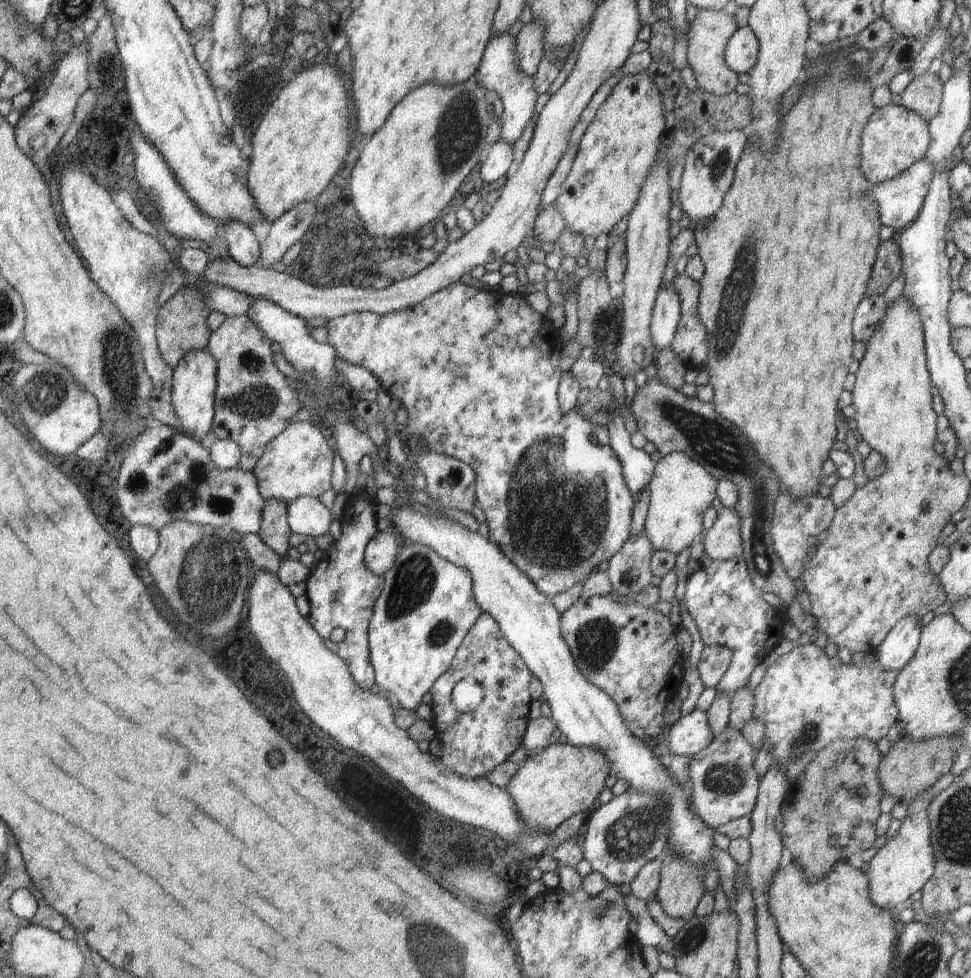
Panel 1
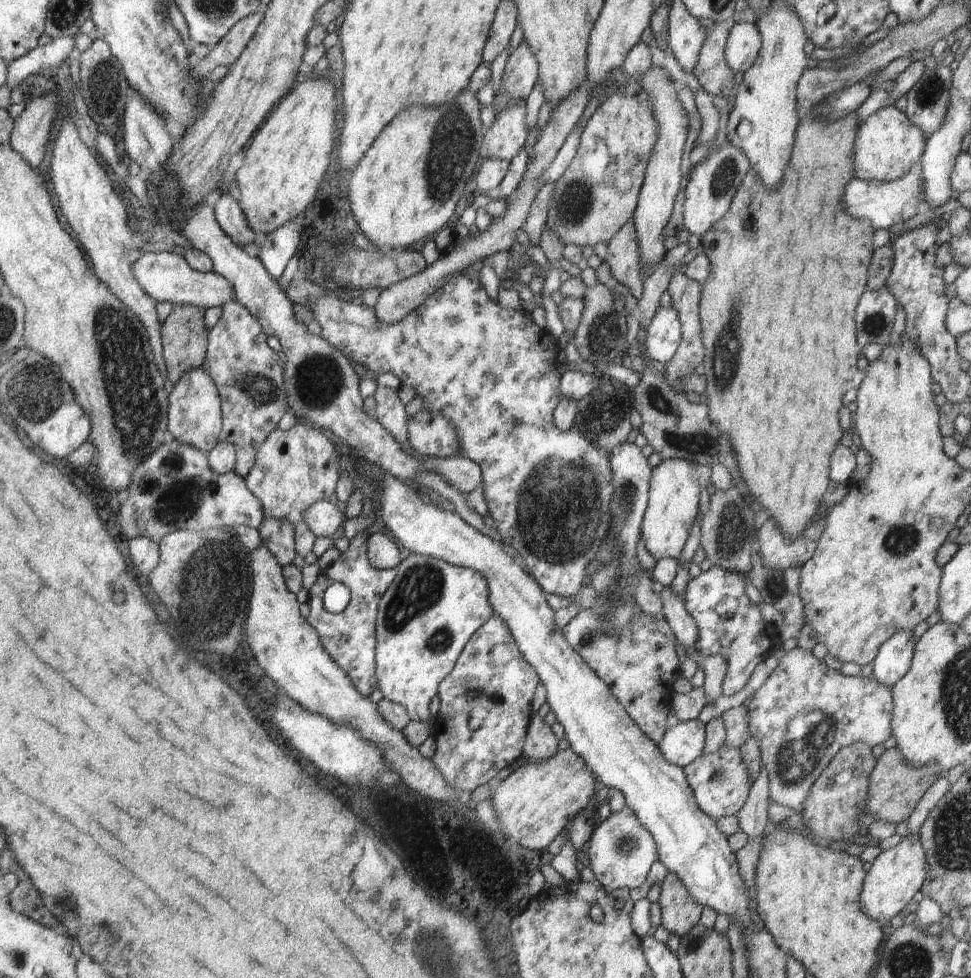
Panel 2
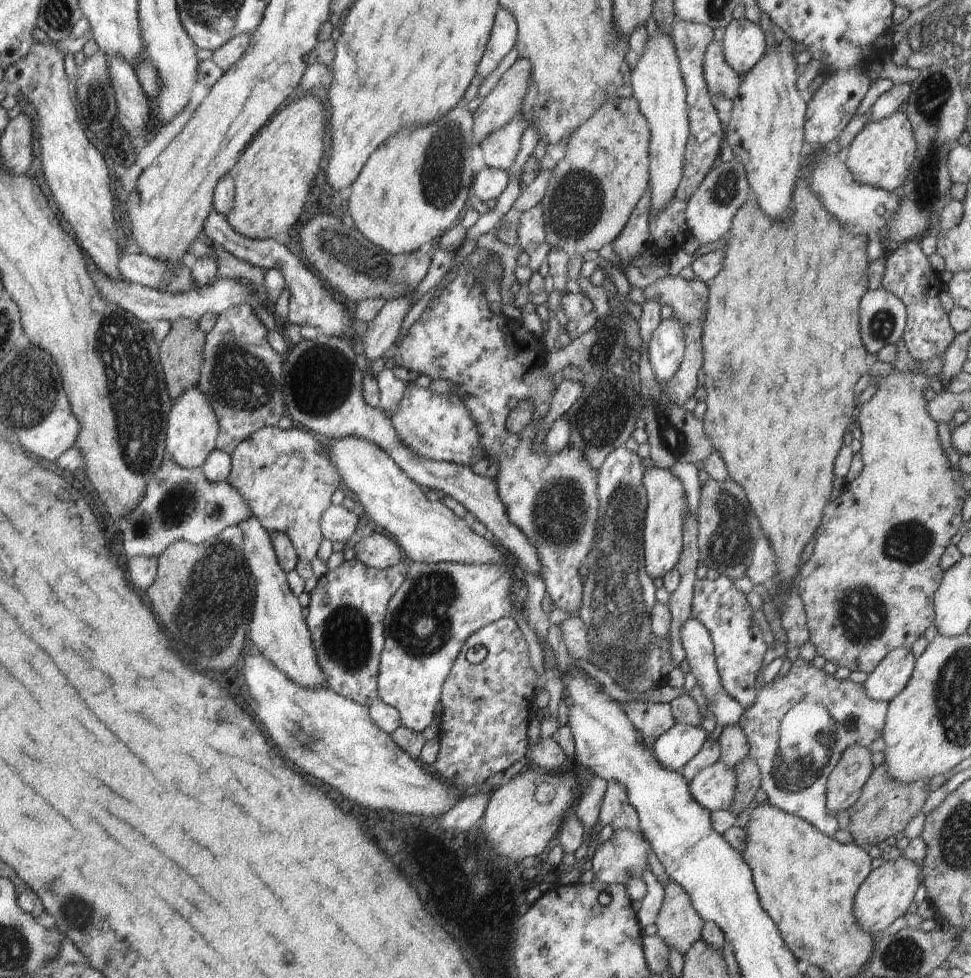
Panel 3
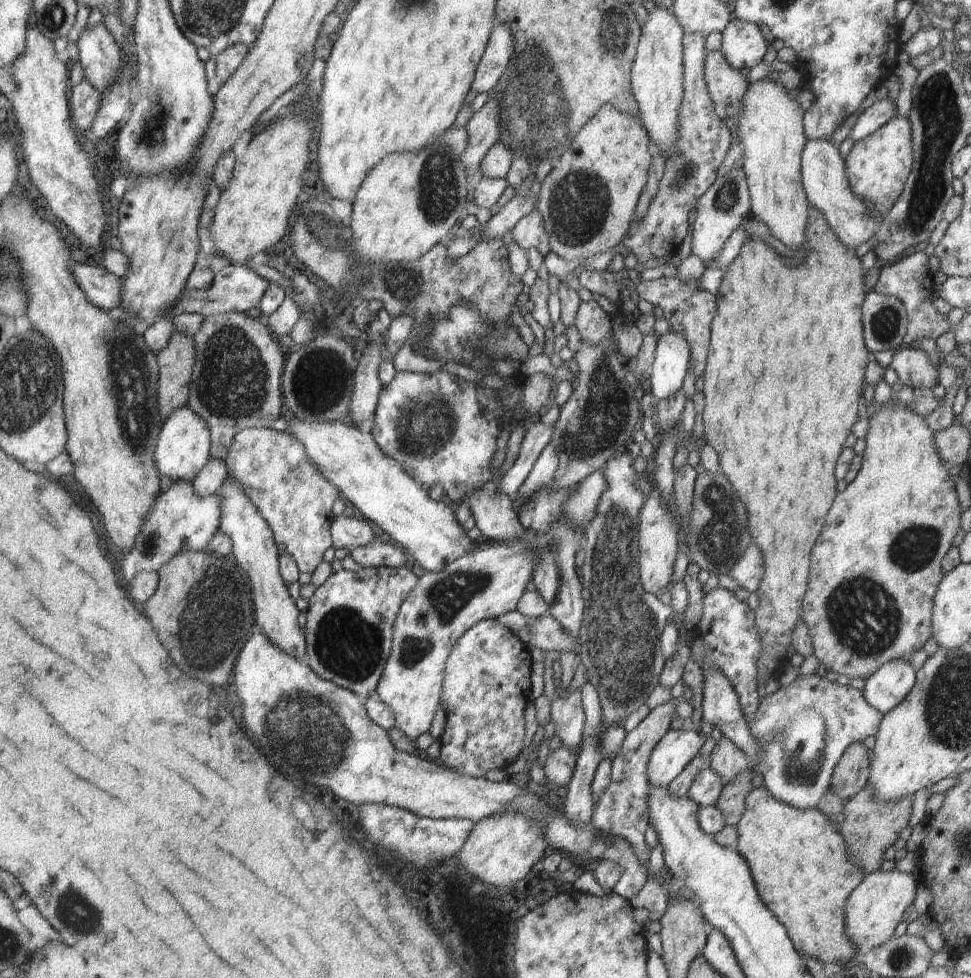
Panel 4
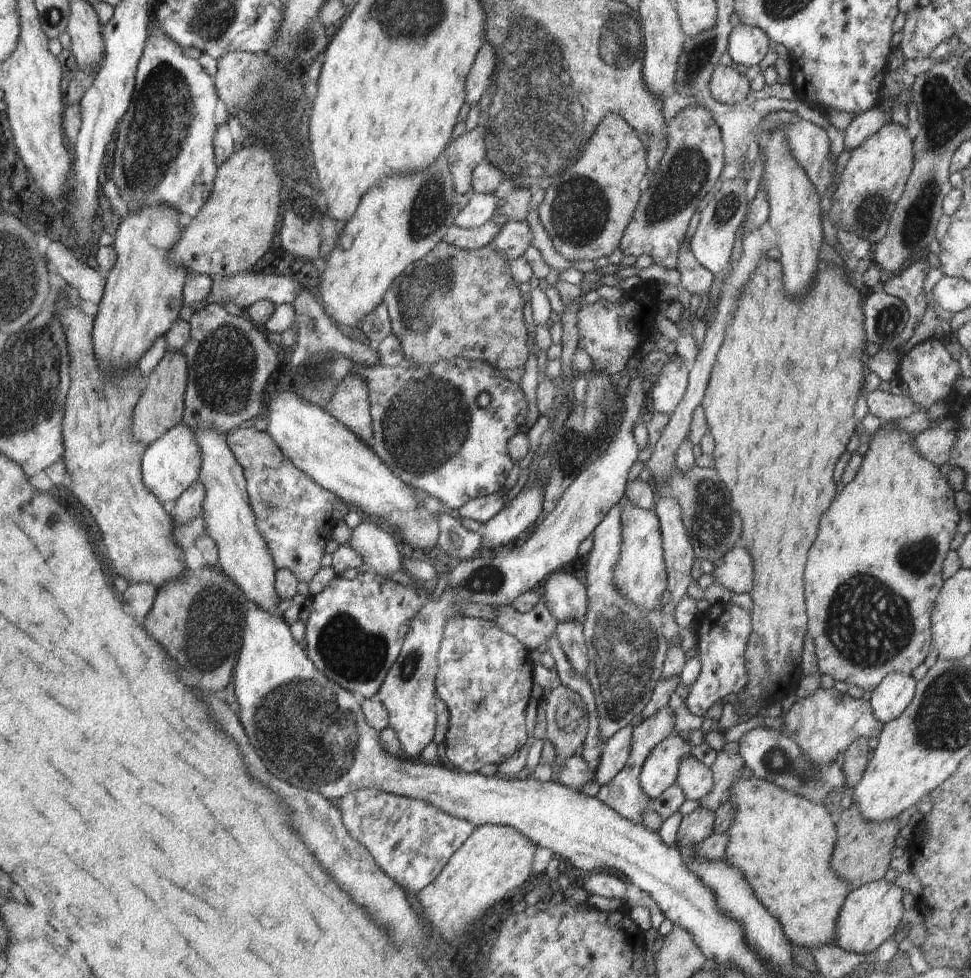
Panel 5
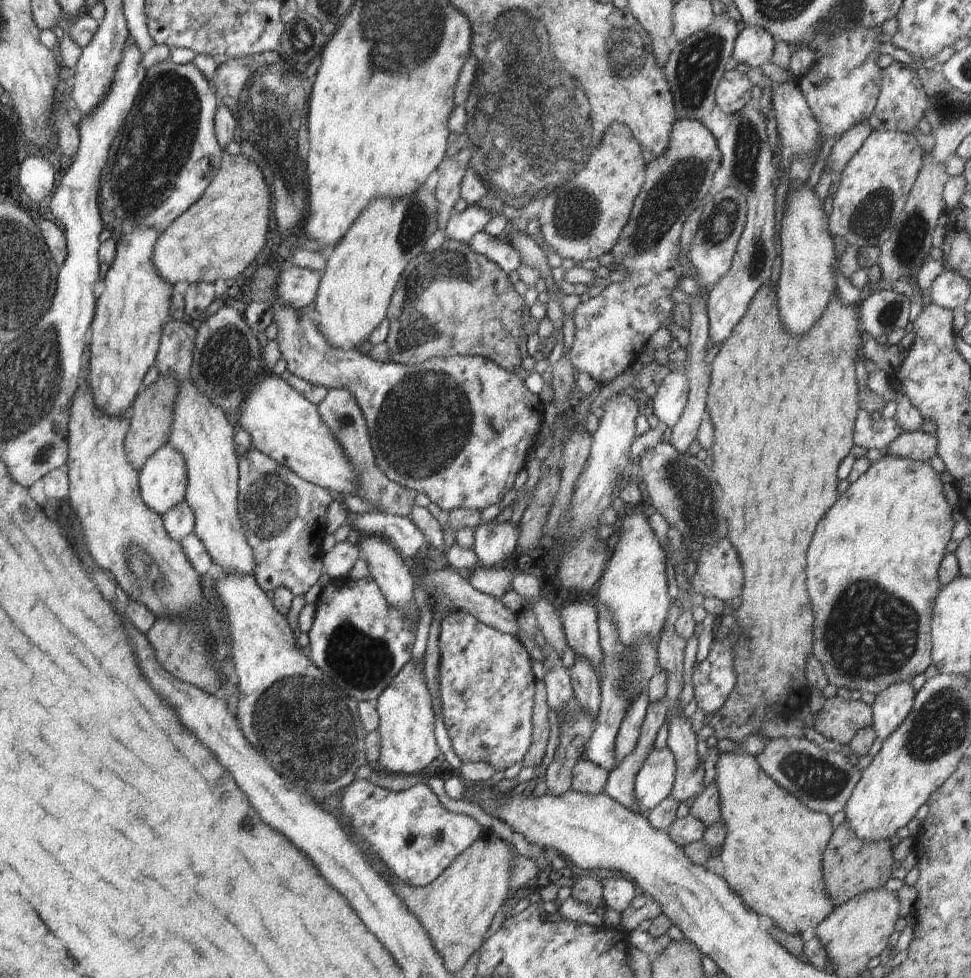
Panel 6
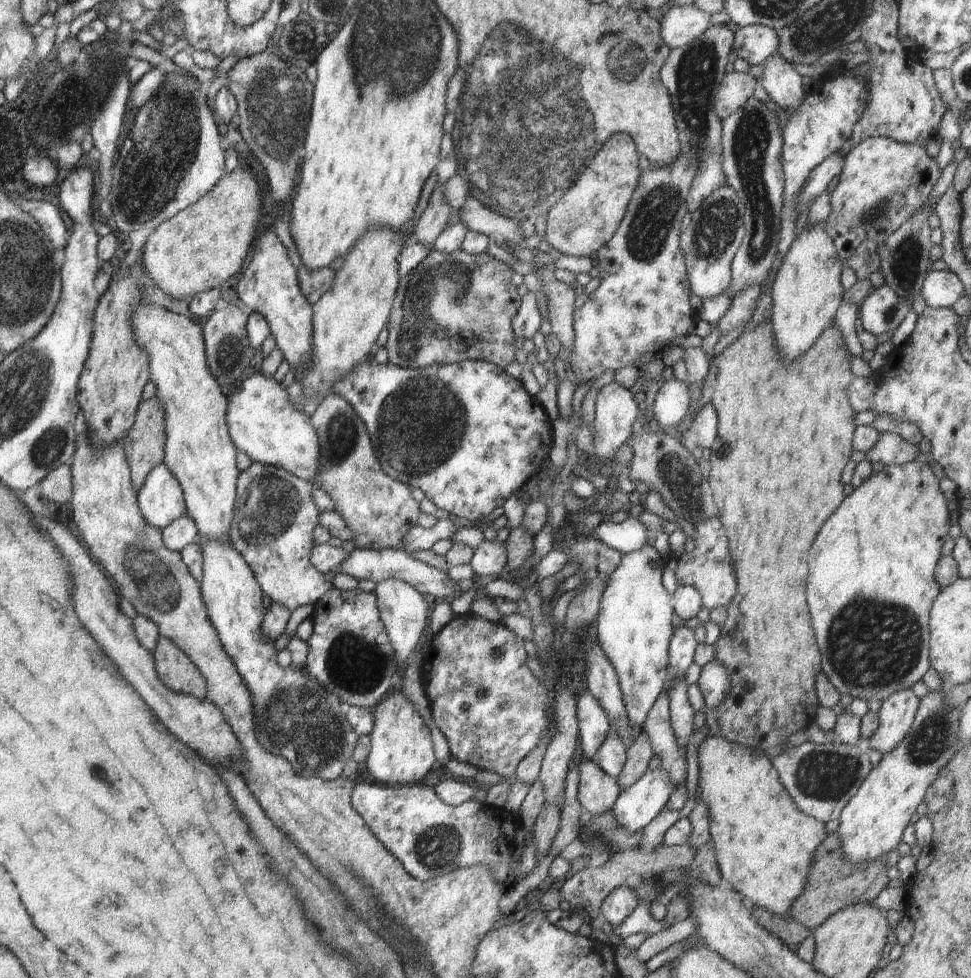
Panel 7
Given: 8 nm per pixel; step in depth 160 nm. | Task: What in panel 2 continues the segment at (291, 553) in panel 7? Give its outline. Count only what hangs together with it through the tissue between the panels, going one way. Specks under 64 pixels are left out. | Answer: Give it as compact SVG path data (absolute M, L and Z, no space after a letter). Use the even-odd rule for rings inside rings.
M297 422L288 431L276 429L271 432L264 442L258 447L254 466L243 478L246 486L262 504L263 515L275 519L286 519L295 527L295 549L297 554L304 557L312 552L314 540L317 537L304 522L304 511L319 500L329 499L334 494L339 479L339 465L337 463L337 452L334 450L330 439L318 428L305 423Z

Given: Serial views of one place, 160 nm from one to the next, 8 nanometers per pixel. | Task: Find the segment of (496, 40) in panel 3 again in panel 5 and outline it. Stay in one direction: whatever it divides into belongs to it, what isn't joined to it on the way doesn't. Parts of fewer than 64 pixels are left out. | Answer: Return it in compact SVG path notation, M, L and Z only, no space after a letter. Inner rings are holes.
M486 41L478 51L465 82L465 101L470 106L479 104L479 100L491 85L496 66L497 54L494 47Z

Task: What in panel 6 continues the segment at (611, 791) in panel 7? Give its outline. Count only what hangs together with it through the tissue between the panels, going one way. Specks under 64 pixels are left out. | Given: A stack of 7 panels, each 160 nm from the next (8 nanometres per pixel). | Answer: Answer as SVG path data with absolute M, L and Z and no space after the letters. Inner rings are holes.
M586 757L574 765L572 774L571 788L587 795L602 793L609 777L607 770Z

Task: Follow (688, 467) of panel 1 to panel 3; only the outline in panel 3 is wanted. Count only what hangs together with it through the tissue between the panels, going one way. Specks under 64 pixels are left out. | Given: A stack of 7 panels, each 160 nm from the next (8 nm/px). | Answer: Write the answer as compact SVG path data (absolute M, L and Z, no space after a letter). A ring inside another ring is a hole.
M656 466L647 468L643 485L647 490L647 509L643 524L645 569L648 576L654 580L662 578L679 561L683 549L683 525L689 510L682 481L672 475L670 469Z

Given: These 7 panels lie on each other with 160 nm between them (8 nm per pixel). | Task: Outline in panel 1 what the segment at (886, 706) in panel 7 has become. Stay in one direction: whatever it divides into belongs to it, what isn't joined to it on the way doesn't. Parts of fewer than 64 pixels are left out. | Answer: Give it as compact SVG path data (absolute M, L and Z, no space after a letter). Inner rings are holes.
M912 615L901 618L877 648L876 661L887 671L900 672L916 654L921 637L920 622Z

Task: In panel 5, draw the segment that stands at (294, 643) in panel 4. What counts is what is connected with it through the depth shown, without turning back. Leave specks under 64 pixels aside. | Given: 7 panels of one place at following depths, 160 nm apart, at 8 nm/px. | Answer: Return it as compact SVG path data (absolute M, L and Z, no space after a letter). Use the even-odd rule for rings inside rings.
M198 429L194 432L202 457L198 479L205 488L202 518L205 520L205 534L216 543L219 568L242 589L252 604L268 614L280 616L278 603L281 598L277 596L275 589L277 568L268 545L258 530L256 517L249 503L243 468L228 448L227 435L214 429Z

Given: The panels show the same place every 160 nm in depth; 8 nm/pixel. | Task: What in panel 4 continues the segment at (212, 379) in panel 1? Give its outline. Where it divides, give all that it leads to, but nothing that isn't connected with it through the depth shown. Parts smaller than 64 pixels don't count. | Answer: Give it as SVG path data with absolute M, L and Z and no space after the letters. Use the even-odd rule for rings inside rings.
M188 406L178 408L163 422L154 448L154 464L160 478L162 481L182 480L182 482L192 483L209 460L210 432L206 422L198 414L194 414Z

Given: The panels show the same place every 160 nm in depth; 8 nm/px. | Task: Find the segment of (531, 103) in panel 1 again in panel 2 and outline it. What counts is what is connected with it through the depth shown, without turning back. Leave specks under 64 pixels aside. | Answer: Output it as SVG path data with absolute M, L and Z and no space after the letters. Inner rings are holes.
M517 100L496 111L495 121L491 128L485 130L480 144L482 160L504 159L510 162L524 147L529 132L525 106L525 100Z

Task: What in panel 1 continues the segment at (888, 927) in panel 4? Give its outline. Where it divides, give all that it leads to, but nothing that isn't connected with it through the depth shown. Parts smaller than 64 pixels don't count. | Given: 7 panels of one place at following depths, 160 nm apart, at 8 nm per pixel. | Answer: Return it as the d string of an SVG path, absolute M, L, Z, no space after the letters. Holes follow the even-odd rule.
M950 772L941 776L931 787L918 793L907 808L908 815L900 824L896 836L885 842L882 848L869 860L870 868L866 873L869 880L869 894L873 903L881 909L888 909L902 904L912 894L922 890L924 885L932 878L935 871L935 860L931 845L931 828L927 817L927 808L931 800L946 790L955 776Z

